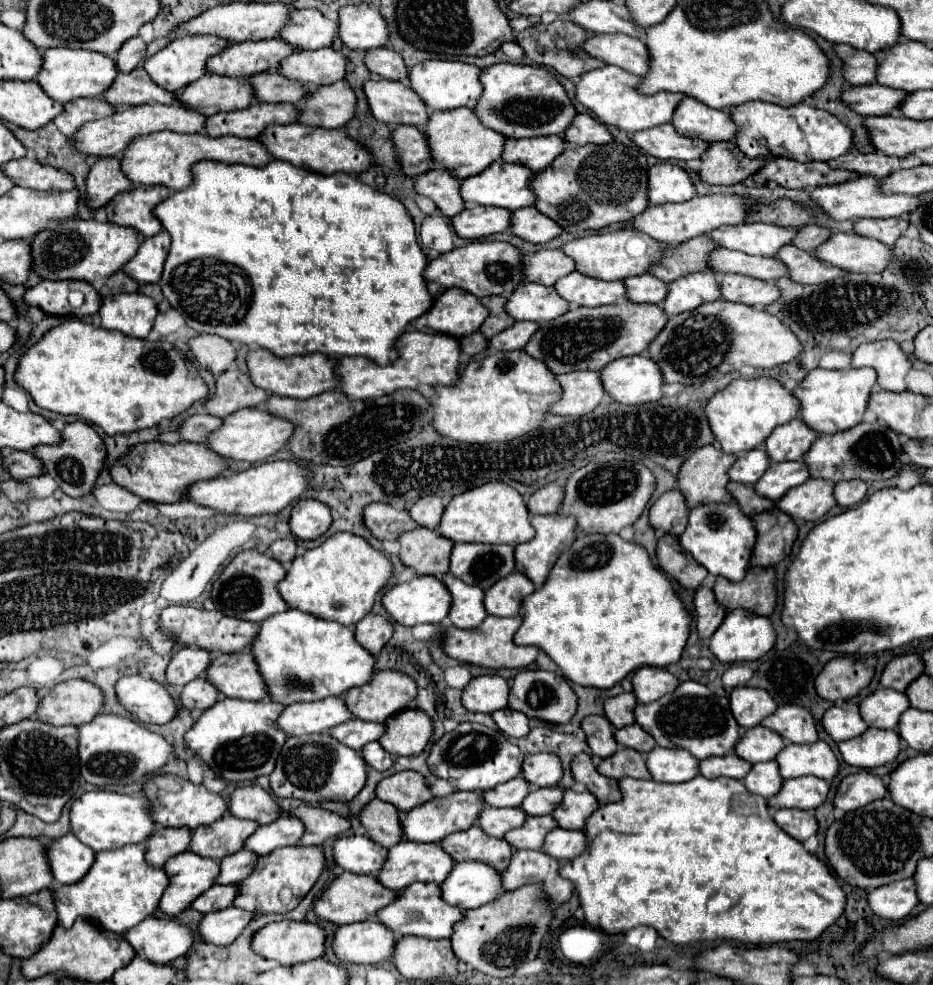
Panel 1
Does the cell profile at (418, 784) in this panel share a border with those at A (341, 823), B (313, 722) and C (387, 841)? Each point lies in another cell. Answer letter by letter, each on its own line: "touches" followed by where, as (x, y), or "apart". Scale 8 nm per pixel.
A: apart
B: apart
C: touches (387, 802)

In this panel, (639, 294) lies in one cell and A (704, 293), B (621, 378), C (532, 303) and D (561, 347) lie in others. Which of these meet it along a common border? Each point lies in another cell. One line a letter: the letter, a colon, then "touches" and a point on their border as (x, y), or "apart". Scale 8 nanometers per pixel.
A: touches (666, 294)
B: apart
C: apart
D: touches (643, 302)

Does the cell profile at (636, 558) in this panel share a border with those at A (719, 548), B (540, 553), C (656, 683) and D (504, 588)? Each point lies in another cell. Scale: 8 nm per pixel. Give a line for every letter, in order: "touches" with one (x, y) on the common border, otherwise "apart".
A: apart
B: touches (555, 561)
C: touches (649, 665)
D: touches (523, 600)

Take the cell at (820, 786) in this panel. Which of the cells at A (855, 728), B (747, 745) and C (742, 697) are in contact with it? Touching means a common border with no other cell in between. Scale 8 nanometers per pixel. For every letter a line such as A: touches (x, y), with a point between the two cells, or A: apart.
A: apart
B: apart
C: apart

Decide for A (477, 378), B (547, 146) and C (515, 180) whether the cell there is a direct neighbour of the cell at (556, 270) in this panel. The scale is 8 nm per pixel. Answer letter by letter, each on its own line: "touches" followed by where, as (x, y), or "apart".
A: apart
B: apart
C: apart

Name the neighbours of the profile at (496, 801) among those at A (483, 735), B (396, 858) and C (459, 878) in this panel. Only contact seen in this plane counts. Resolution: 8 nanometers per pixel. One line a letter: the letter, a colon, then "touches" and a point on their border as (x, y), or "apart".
A: touches (500, 783)
B: apart
C: apart

